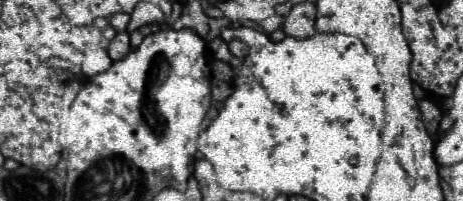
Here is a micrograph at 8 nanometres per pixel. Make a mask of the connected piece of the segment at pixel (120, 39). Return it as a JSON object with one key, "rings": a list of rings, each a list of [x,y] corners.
{"rings":[[[117,32],[115,38],[111,40],[107,52],[111,56],[111,60],[121,60],[121,56],[125,56],[125,52],[129,52],[129,34],[127,32]]]}

